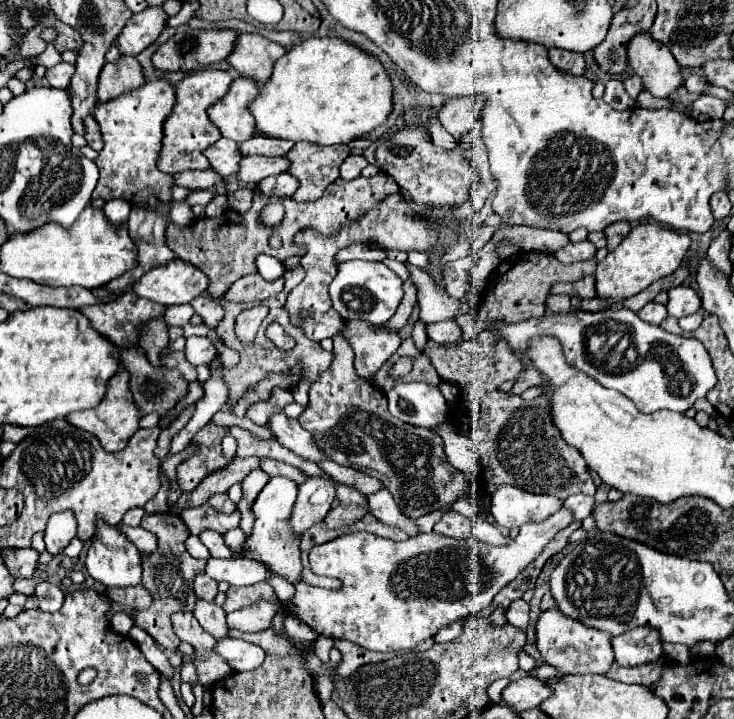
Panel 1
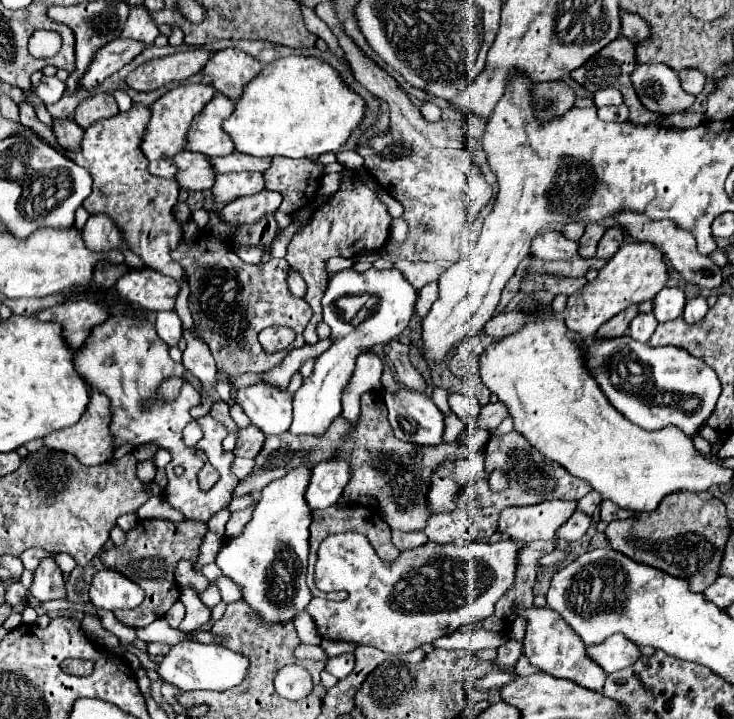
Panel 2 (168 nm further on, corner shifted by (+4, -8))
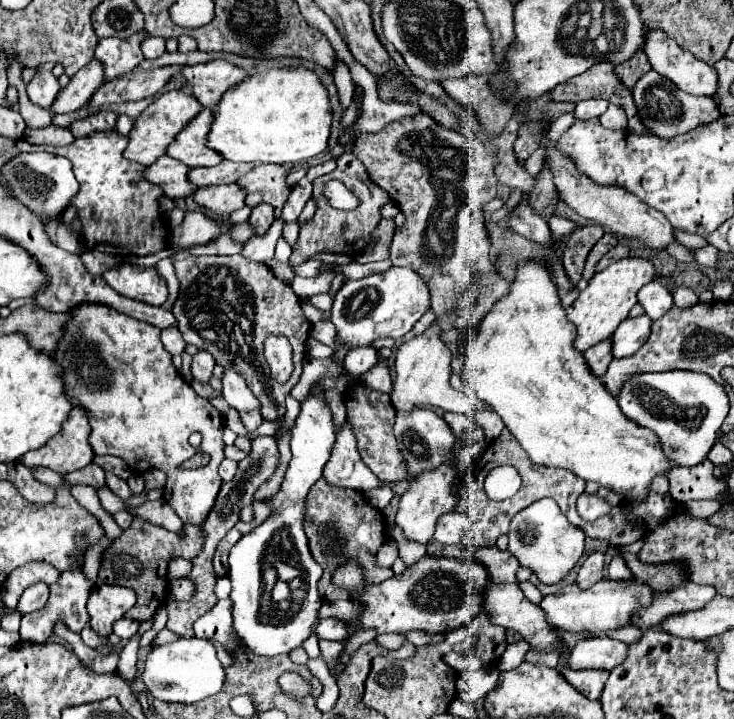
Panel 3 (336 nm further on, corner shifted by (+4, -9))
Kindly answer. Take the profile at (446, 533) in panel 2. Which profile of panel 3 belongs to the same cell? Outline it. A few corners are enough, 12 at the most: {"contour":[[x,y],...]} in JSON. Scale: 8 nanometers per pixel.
{"contour":[[451,511],[437,521],[435,541],[459,545],[467,517]]}

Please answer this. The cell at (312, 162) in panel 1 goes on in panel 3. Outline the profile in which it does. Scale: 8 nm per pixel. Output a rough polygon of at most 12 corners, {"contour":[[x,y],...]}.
{"contour":[[257,165],[239,185],[245,205],[281,209],[289,197],[289,167]]}

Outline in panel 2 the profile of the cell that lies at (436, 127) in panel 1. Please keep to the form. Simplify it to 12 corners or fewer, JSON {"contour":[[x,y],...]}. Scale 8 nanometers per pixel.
{"contour":[[433,102],[421,106],[423,114],[429,122],[441,118],[441,108]]}

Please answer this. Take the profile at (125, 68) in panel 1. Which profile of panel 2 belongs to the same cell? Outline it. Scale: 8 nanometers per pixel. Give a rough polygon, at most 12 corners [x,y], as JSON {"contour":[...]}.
{"contour":[[93,94],[75,110],[75,122],[89,128],[119,114],[109,94]]}

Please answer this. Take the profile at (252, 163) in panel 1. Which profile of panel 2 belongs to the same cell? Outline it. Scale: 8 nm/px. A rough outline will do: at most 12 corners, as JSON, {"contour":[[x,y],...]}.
{"contour":[[263,172],[219,174],[213,194],[219,202],[263,190]]}

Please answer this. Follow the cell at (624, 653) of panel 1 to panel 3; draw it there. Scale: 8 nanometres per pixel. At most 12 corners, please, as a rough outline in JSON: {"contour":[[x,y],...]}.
{"contour":[[609,637],[579,641],[571,669],[611,671],[623,663],[627,645]]}

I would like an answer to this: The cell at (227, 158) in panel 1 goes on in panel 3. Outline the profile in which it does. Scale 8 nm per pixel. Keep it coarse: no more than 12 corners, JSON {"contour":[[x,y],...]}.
{"contour":[[163,155],[145,167],[165,197],[187,197],[187,165]]}

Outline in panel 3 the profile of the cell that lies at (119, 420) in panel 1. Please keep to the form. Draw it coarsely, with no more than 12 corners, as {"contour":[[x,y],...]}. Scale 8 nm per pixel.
{"contour":[[73,407],[57,437],[21,463],[59,475],[87,467],[89,421]]}

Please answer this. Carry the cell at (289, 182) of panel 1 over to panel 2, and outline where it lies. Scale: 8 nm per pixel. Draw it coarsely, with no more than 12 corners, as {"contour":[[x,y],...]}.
{"contour":[[261,190],[229,202],[219,218],[227,226],[253,224],[279,208],[277,192]]}

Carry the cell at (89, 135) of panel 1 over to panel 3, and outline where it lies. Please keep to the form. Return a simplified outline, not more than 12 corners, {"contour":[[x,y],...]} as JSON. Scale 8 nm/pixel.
{"contour":[[49,125],[27,129],[25,141],[33,145],[71,145],[69,129]]}

